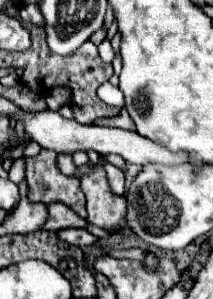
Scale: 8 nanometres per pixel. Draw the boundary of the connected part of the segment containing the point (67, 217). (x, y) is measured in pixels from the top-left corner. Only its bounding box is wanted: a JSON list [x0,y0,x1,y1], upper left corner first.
[42,202,88,232]

